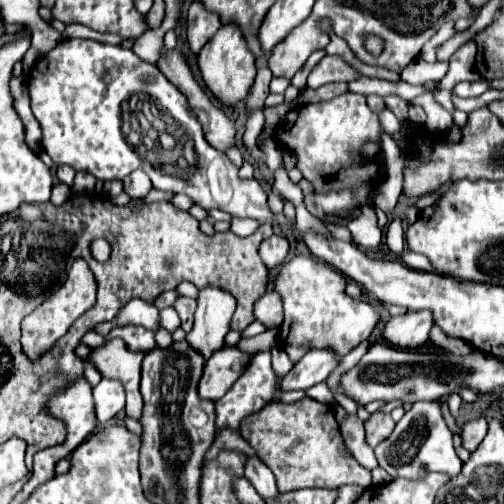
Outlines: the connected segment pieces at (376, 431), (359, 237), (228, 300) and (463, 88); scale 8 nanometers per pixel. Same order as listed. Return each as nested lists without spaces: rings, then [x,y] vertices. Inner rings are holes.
[[[376,411],[370,415],[370,419],[364,423],[366,427],[366,441],[370,447],[376,447],[382,439],[386,439],[392,429],[394,429],[394,421],[390,415],[382,413],[382,411]]]
[[[368,205],[368,207],[362,209],[362,213],[354,215],[354,217],[346,223],[346,227],[350,229],[352,237],[354,237],[360,245],[364,245],[364,247],[378,247],[378,245],[380,245],[380,239],[382,239],[382,233],[380,233],[376,221],[378,221],[378,219],[376,219],[376,211],[374,211],[372,205]]]
[[[206,287],[200,291],[194,327],[186,335],[186,341],[192,345],[192,349],[200,349],[204,359],[224,347],[224,337],[230,331],[234,309],[236,301],[230,293],[218,287]]]
[[[464,81],[464,83],[458,83],[454,87],[454,93],[458,97],[478,97],[484,91],[488,91],[488,85],[484,81],[472,81],[472,83],[470,81]]]

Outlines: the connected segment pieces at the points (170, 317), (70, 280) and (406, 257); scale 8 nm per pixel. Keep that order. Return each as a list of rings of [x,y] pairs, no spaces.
[[[164,309],[162,313],[160,313],[160,325],[162,327],[166,327],[170,333],[172,331],[176,331],[178,327],[180,327],[180,317],[178,317],[178,313],[176,313],[176,309]]]
[[[76,259],[66,281],[61,287],[26,317],[24,327],[22,327],[22,347],[24,347],[24,353],[30,359],[36,359],[42,353],[46,353],[68,331],[68,327],[84,311],[88,311],[94,303],[96,303],[96,281],[94,281],[94,275],[92,275],[92,271],[88,269],[88,265],[82,259]]]
[[[402,253],[402,261],[412,267],[412,269],[420,269],[420,271],[434,271],[432,265],[428,263],[428,259],[424,255],[416,255],[416,253]]]

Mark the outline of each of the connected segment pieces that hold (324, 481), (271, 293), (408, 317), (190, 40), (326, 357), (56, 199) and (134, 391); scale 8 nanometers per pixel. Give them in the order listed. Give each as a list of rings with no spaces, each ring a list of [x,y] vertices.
[[[300,399],[292,405],[268,403],[244,417],[240,433],[254,447],[258,457],[272,469],[280,493],[304,488],[338,488],[340,485],[370,487],[372,475],[350,453],[344,451],[334,409],[314,399]]]
[[[280,266],[269,272],[268,289],[264,293],[264,297],[260,297],[260,301],[256,303],[256,319],[260,323],[264,323],[268,329],[280,327],[280,323],[282,323],[282,301],[280,301],[280,295],[276,293],[273,286],[275,276],[279,271]]]
[[[408,311],[402,317],[388,319],[382,331],[382,339],[398,349],[414,349],[428,341],[432,323],[434,319],[430,311]]]
[[[194,1],[186,17],[186,43],[190,51],[198,55],[200,49],[216,35],[218,29],[220,29],[218,15],[210,13],[200,1]]]
[[[330,349],[308,351],[284,377],[280,377],[280,391],[306,391],[312,385],[326,381],[330,371],[340,363]]]
[[[56,183],[52,188],[50,201],[58,206],[64,203],[64,201],[67,201],[70,195],[70,187],[63,183]]]
[[[110,339],[100,349],[92,349],[88,363],[92,363],[98,373],[106,379],[118,379],[126,391],[126,413],[128,417],[140,421],[142,397],[140,397],[140,365],[144,353],[132,353],[126,349],[124,341]]]

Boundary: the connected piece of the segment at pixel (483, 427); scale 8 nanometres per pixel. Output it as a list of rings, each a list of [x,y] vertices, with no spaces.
[[[476,419],[476,421],[468,421],[468,423],[462,423],[462,447],[468,449],[470,453],[482,443],[482,439],[486,437],[488,433],[488,421],[486,419]]]

